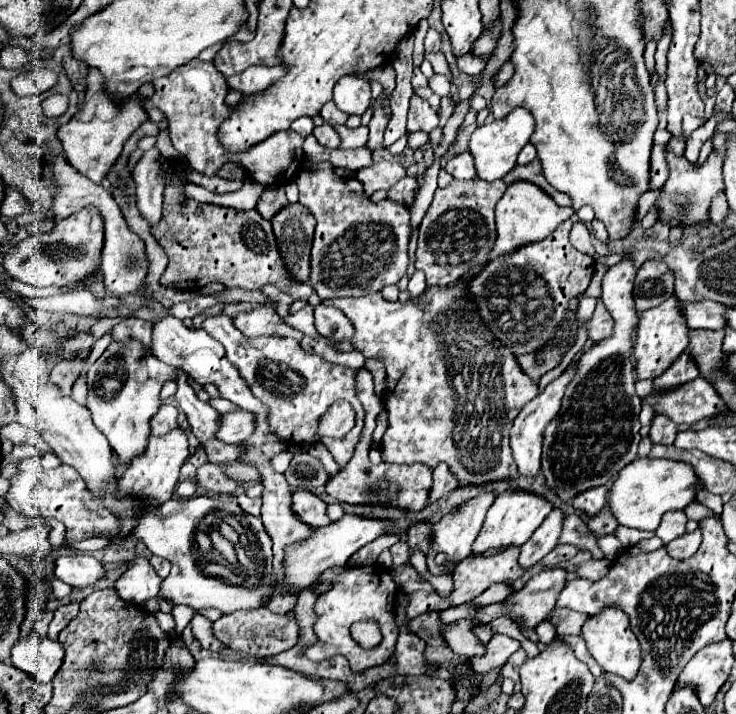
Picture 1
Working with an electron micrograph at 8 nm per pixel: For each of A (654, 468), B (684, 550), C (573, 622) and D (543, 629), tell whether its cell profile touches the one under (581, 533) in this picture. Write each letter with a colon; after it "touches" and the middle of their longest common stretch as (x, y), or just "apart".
A: apart
B: apart
C: apart
D: apart

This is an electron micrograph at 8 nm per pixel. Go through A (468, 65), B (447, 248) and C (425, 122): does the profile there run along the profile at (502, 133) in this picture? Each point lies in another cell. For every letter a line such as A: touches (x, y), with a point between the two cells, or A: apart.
A: apart
B: touches (490, 181)
C: apart

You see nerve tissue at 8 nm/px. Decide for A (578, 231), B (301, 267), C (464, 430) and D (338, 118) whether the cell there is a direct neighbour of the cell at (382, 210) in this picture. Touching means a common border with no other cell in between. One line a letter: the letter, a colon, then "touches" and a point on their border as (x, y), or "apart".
A: apart
B: touches (312, 237)
C: touches (351, 296)
D: apart

